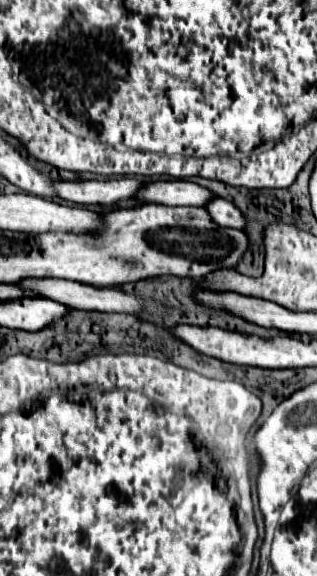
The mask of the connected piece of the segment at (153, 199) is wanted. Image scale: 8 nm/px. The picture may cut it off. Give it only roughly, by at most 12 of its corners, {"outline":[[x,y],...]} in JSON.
{"outline":[[188,180],[152,182],[136,196],[166,206],[206,206],[208,188]]}

